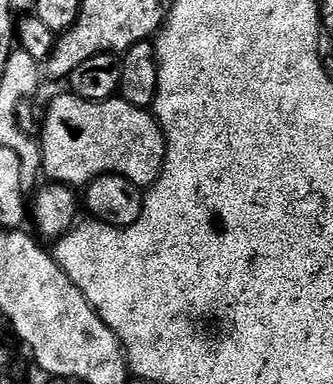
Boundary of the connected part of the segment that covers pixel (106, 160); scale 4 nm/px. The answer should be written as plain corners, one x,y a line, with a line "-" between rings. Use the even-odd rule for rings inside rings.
64,91
48,105
48,114
43,114
38,130
43,176
49,182
69,187
87,186
98,177
115,175
125,177
141,187
151,187
158,179
166,159
164,133
155,116
148,109
139,109
130,103
113,99
110,101
87,101
71,91

